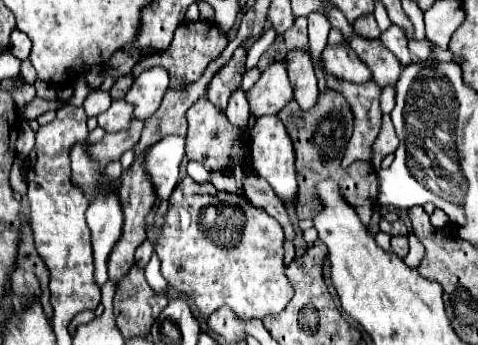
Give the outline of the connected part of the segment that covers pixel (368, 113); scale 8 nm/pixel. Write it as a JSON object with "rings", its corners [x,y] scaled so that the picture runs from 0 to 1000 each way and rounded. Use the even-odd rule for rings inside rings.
{"rings":[[[667,168],[667,191],[680,214],[680,238],[684,238],[684,255],[688,261],[701,261],[709,272],[718,272],[734,307],[734,325],[738,325],[738,394],[730,406],[730,423],[722,435],[722,452],[718,452],[718,481],[730,481],[734,470],[743,464],[764,464],[764,470],[776,470],[776,417],[785,412],[789,388],[793,388],[793,365],[797,365],[797,307],[793,281],[797,270],[797,252],[789,246],[782,232],[768,238],[768,243],[734,243],[734,238],[722,238],[722,232],[705,232],[692,209],[680,203],[676,191],[676,174]]]}

